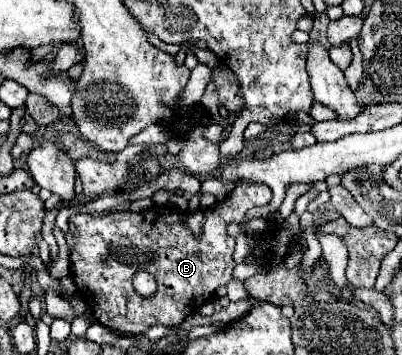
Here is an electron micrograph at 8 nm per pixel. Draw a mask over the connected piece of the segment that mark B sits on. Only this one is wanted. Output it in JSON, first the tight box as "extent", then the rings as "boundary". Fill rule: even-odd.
{"extent":[70,186,272,336],"boundary":[[[234,186],[234,190],[222,202],[216,202],[210,208],[202,208],[204,224],[202,224],[200,240],[192,236],[186,222],[186,212],[180,212],[174,206],[154,204],[144,212],[110,212],[104,216],[76,214],[72,216],[72,224],[76,230],[74,230],[74,246],[70,248],[70,266],[72,266],[72,278],[78,288],[78,294],[86,302],[92,316],[106,328],[116,330],[118,334],[138,336],[146,328],[156,324],[176,326],[186,316],[194,314],[194,310],[210,302],[218,286],[226,286],[230,280],[234,280],[232,270],[236,268],[236,262],[232,254],[234,254],[236,238],[232,238],[226,232],[226,226],[232,222],[240,224],[246,218],[246,212],[250,208],[264,206],[270,202],[270,198],[272,198],[272,190],[268,190],[268,186]],[[140,270],[150,272],[158,282],[158,292],[150,298],[138,296],[132,288],[132,276]]]}

